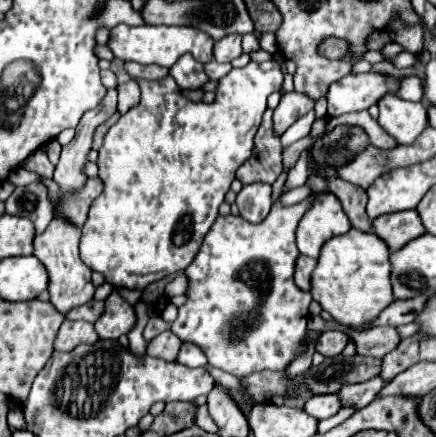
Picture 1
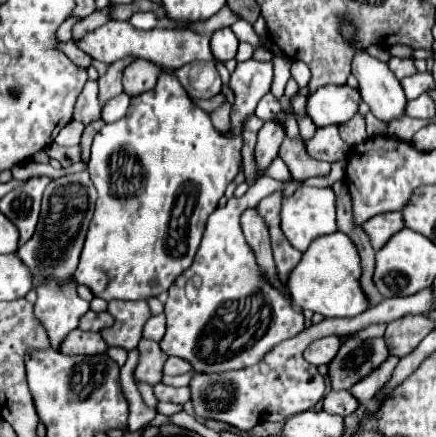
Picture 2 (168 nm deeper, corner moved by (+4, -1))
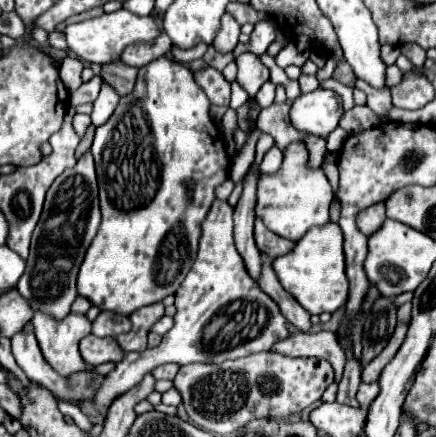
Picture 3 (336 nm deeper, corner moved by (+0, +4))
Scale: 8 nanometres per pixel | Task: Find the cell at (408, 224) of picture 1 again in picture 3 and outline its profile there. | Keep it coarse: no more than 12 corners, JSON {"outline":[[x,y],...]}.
{"outline":[[384,202],[360,212],[356,226],[370,236],[386,218]]}

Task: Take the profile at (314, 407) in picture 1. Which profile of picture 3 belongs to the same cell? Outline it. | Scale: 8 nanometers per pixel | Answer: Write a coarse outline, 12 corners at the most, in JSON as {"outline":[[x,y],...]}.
{"outline":[[378,382],[360,384],[358,402],[368,408],[378,396]]}

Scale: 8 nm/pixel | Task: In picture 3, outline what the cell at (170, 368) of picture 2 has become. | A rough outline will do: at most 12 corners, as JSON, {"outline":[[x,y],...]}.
{"outline":[[176,364],[158,366],[152,376],[156,380],[174,380]]}

